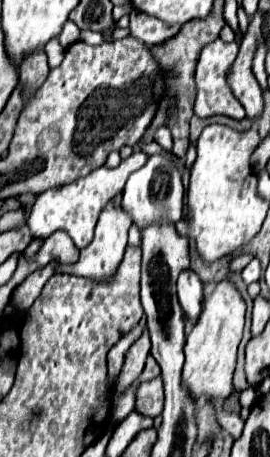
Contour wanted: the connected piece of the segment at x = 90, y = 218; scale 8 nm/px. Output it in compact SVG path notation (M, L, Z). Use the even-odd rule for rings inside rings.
M134 151L128 159L124 159L118 167L108 169L108 167L100 167L96 171L92 171L90 175L62 185L60 189L48 189L46 193L38 195L32 215L28 219L28 227L32 227L32 235L38 239L48 239L52 233L56 231L66 231L70 235L70 239L74 241L74 245L78 249L84 249L92 237L94 237L94 227L96 227L96 217L100 215L100 209L118 193L122 193L124 189L124 181L130 177L130 173L134 173L136 169L140 169L146 163L146 155L142 151Z

